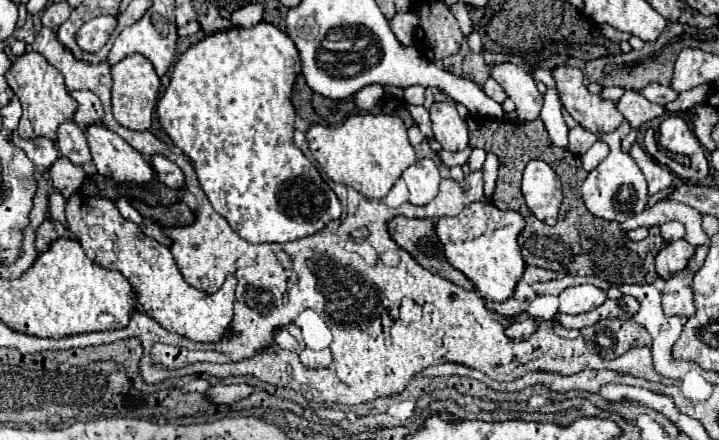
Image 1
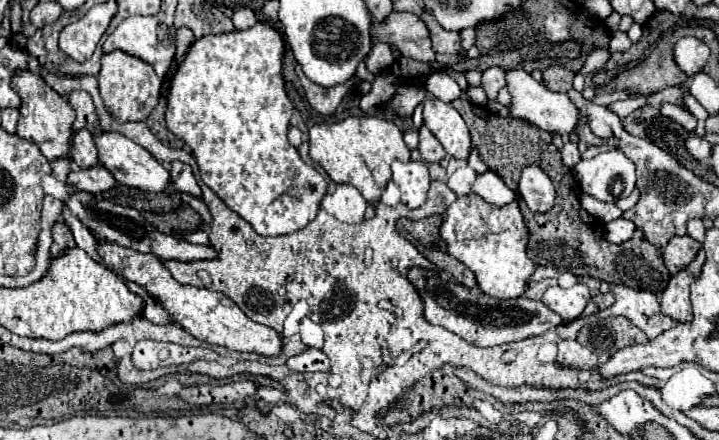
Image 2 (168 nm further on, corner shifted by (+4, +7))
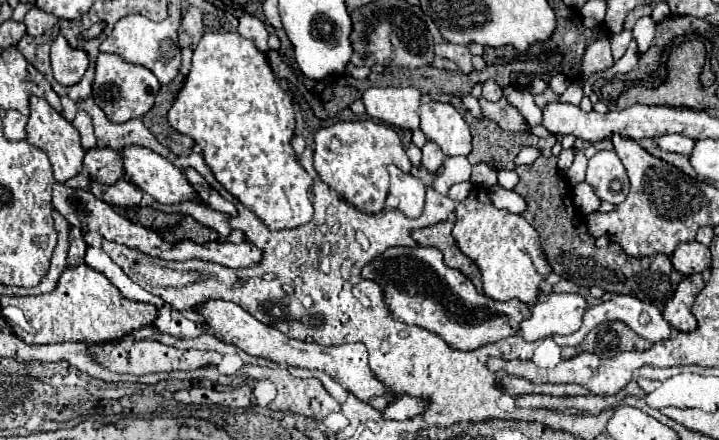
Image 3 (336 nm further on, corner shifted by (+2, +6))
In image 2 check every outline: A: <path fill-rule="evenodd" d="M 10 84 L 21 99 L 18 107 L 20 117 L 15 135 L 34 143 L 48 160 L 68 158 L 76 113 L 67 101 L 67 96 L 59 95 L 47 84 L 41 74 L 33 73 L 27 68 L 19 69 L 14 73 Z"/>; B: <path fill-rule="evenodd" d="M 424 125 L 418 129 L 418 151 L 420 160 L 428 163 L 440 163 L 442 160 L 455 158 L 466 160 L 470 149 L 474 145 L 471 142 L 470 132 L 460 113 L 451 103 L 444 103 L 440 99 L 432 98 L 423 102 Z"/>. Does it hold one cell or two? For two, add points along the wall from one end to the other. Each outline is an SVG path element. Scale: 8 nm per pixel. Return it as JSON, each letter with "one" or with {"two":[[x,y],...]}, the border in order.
{"A":"one","B":{"two":[[424,123],[437,140],[449,157]]}}

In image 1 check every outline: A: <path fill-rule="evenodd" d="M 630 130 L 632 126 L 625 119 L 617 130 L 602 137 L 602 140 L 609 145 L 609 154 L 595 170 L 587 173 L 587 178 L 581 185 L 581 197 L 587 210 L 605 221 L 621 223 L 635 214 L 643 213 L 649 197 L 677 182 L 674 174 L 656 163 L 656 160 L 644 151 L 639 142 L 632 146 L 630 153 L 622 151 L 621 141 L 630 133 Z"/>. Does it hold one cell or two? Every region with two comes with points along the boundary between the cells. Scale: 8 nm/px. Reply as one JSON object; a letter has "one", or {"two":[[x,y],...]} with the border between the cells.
{"A":{"two":[[630,153],[644,175],[646,190],[650,196]]}}

